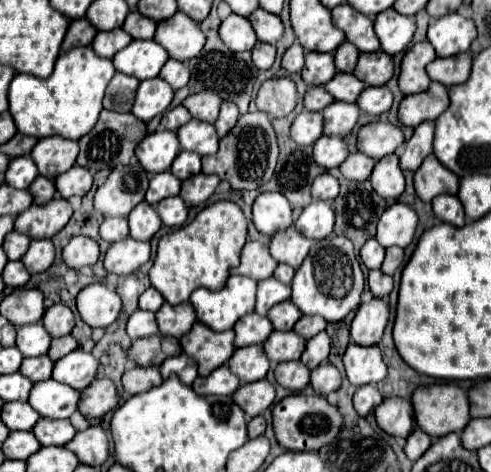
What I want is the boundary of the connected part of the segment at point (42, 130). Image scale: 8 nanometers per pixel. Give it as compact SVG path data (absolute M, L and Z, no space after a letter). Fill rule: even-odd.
M91 46L61 52L49 78L17 74L9 84L9 112L17 124L17 130L35 138L59 134L63 138L79 140L95 126L103 108L101 100L105 88L113 74L113 62L97 56Z

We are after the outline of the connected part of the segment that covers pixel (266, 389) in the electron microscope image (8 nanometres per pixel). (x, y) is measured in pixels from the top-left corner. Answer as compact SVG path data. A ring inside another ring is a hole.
M269 380L249 382L239 386L237 390L237 404L249 418L263 414L273 404L273 400L275 400L275 388Z

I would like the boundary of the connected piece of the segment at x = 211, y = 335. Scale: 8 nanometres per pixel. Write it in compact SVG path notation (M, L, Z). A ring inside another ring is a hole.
M195 322L189 334L181 338L183 352L197 360L199 376L209 376L215 368L223 366L235 352L235 332L213 332L201 322Z

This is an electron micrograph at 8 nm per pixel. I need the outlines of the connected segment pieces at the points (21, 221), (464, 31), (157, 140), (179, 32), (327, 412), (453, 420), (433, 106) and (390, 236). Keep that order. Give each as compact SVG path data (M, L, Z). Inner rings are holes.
M53 198L47 204L31 204L15 218L15 230L27 232L29 238L51 238L71 218L73 208L65 198Z
M447 14L443 18L435 18L429 24L427 40L433 44L437 56L455 56L467 52L475 38L473 20L461 14Z
M161 128L149 136L135 148L135 156L139 158L139 164L147 172L165 172L171 168L175 156L179 154L181 146L177 140L177 134L173 130Z
M179 10L175 12L175 16L157 24L153 40L159 42L173 60L181 62L195 58L205 44L205 36L201 32L199 22L191 20L191 16Z
M291 394L273 408L273 428L277 442L287 450L319 450L329 444L343 428L343 416L337 406L329 404L325 396Z
M455 384L419 386L411 402L417 426L433 438L461 432L471 420L467 394Z
M431 82L429 90L405 96L399 104L399 120L405 126L419 126L425 120L437 120L449 108L449 92L443 84Z
M391 204L377 224L377 242L385 248L401 246L407 248L413 242L417 230L417 214L409 204Z

